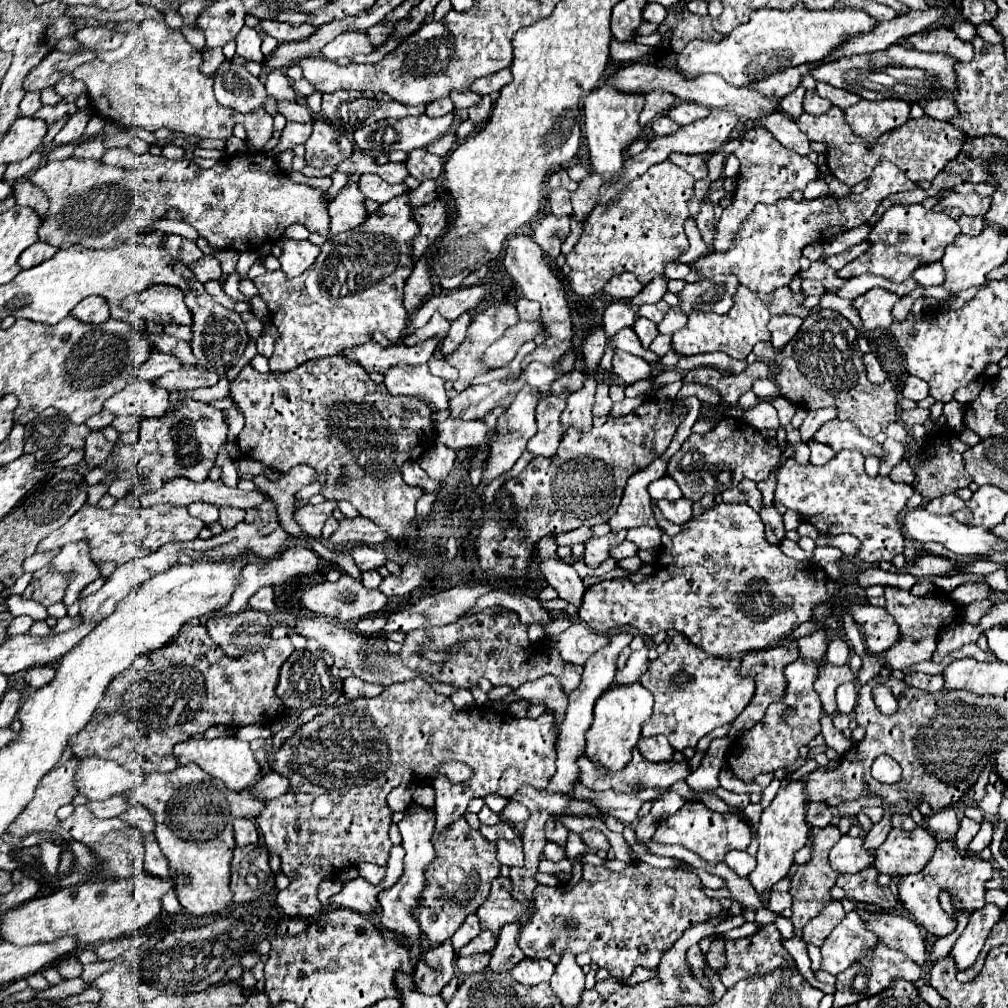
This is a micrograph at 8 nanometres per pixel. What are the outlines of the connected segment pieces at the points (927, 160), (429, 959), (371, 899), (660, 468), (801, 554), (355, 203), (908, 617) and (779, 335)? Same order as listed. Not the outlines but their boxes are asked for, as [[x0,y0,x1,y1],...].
[[796,107,966,187],[416,939,454,995],[330,877,384,915],[608,459,668,531],[781,538,812,561],[328,185,366,237],[884,587,964,669],[770,315,802,351]]

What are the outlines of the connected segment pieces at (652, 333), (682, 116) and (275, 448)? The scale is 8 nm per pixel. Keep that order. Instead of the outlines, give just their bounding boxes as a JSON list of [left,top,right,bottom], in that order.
[[632,317,660,347],[668,102,710,126],[230,355,434,541]]

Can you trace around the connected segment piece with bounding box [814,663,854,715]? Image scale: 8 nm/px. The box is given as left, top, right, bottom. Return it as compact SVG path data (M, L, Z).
M824 663L820 667L820 673L814 681L814 691L820 695L822 709L824 709L826 715L838 713L834 691L836 691L838 685L852 681L852 679L854 679L854 673L850 671L850 667L834 667L834 665L828 665L828 663Z

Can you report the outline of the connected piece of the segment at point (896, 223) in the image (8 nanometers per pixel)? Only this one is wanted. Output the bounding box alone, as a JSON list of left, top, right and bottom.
[838,205,960,283]

